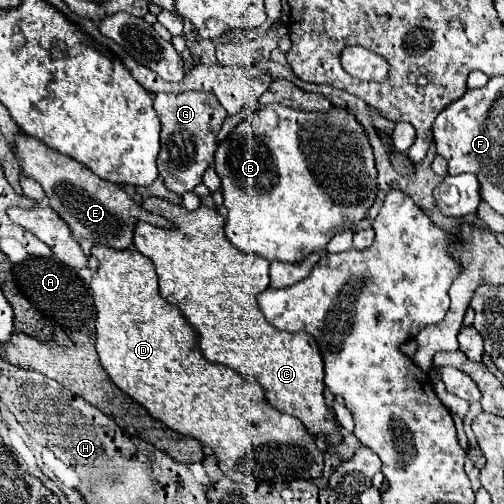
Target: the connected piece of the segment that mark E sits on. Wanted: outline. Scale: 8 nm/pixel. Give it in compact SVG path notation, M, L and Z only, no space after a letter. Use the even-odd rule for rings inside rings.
M18 133L16 153L22 161L22 171L44 187L48 205L70 225L72 235L76 239L90 239L96 245L106 245L112 249L128 249L132 245L134 229L142 221L152 223L156 227L164 227L164 229L174 227L168 219L148 213L146 209L136 205L120 185L100 179L82 163L72 161L72 157L68 155L60 155L52 151L50 147L46 147L34 137Z

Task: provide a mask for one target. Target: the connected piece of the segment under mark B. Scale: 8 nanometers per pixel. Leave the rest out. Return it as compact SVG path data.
M266 105L256 109L254 113L250 113L242 123L238 123L230 135L218 143L216 155L214 155L214 169L222 181L222 197L224 197L224 205L228 209L228 217L226 217L226 237L230 239L232 245L236 245L242 251L260 255L268 261L286 261L286 263L296 263L306 259L310 253L320 251L328 245L330 241L330 233L332 229L340 231L340 229L348 229L348 227L356 227L356 223L366 215L366 209L372 205L374 197L376 197L376 167L374 167L374 157L372 157L372 149L368 143L368 137L362 129L362 125L356 121L354 113L350 113L348 109L342 107L334 107L332 113L304 113L298 109L288 109L284 105Z

